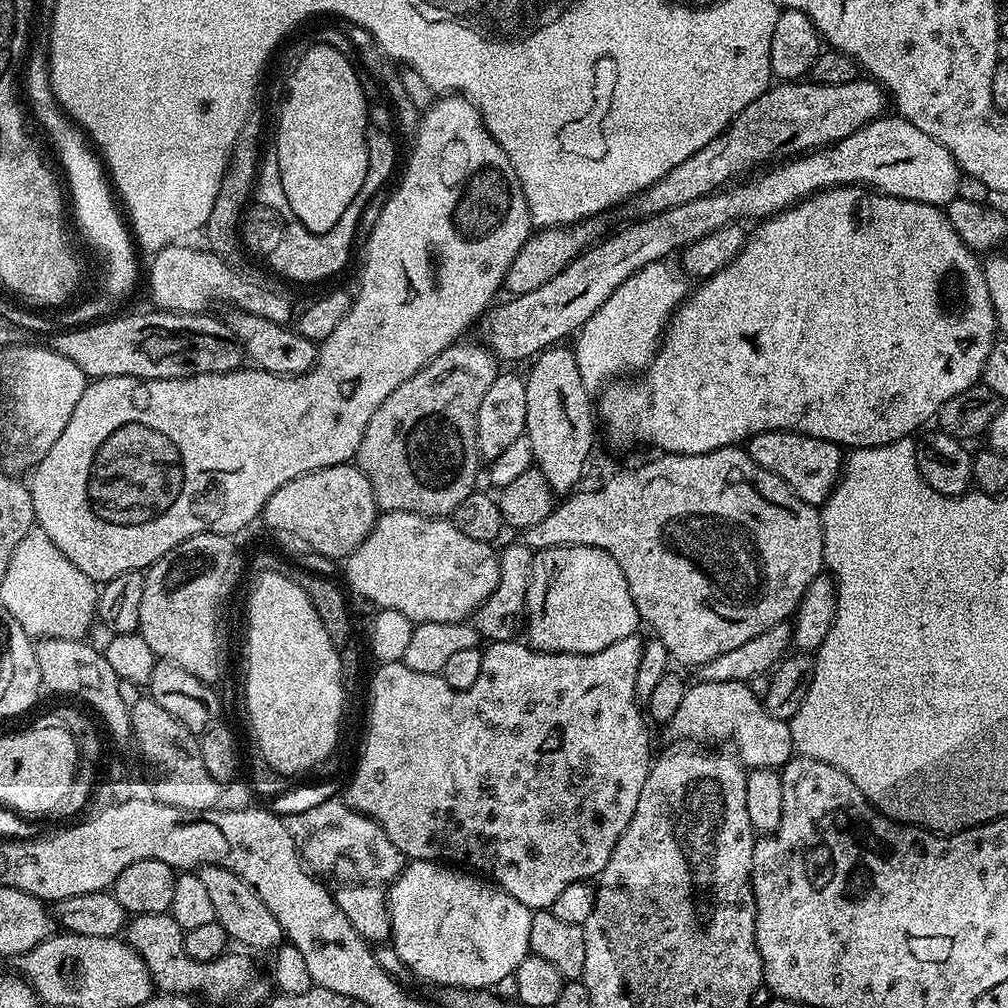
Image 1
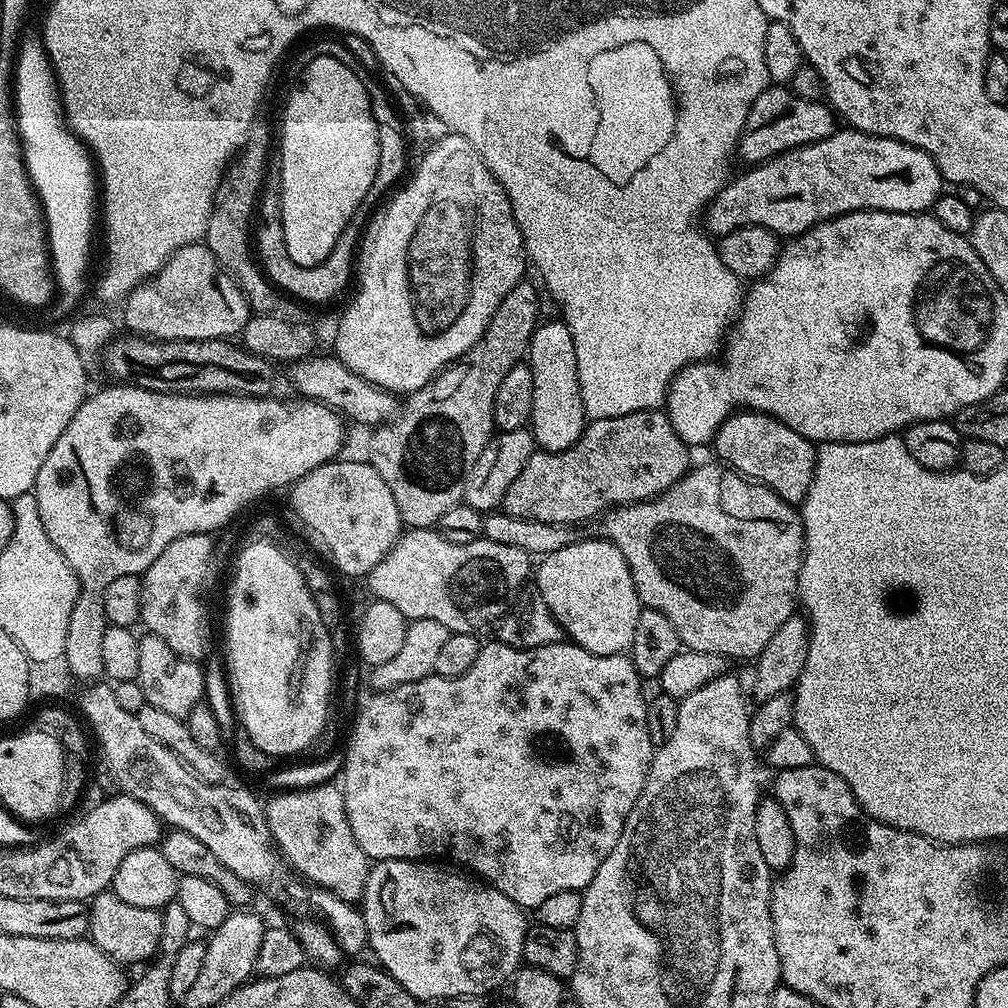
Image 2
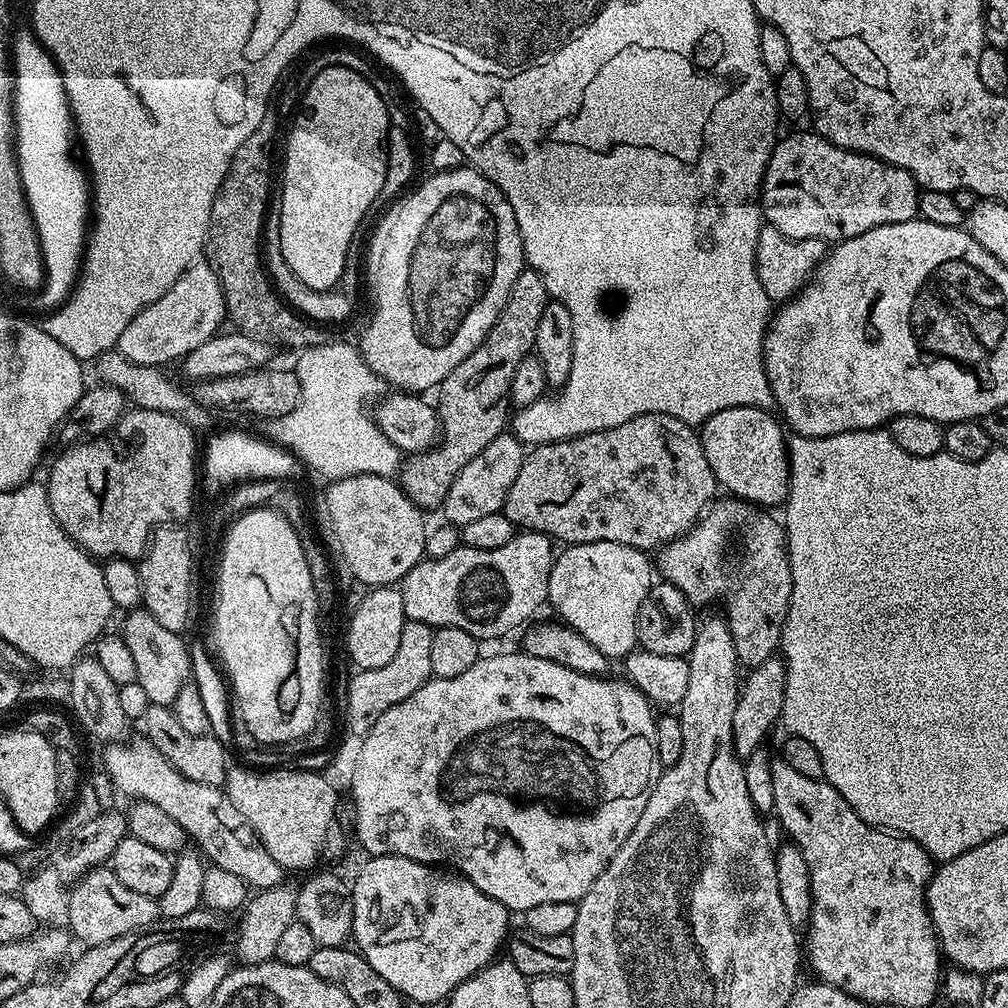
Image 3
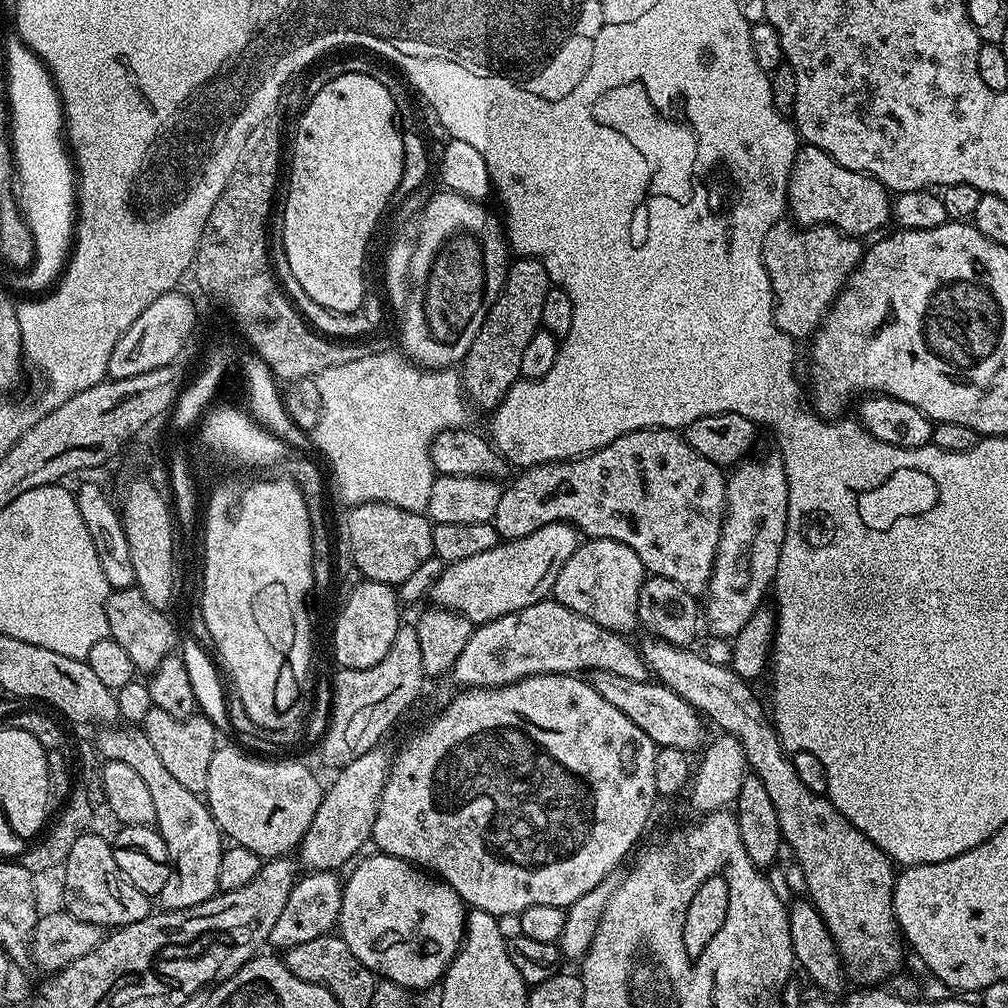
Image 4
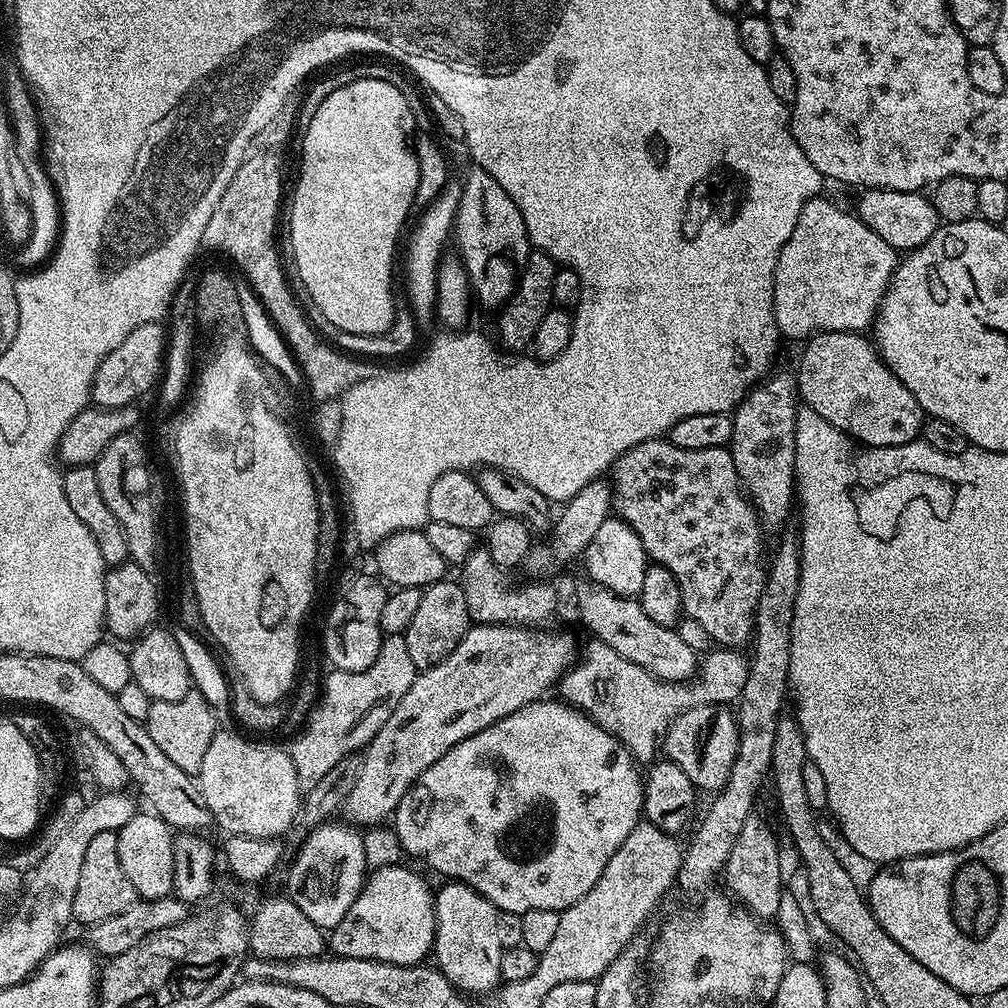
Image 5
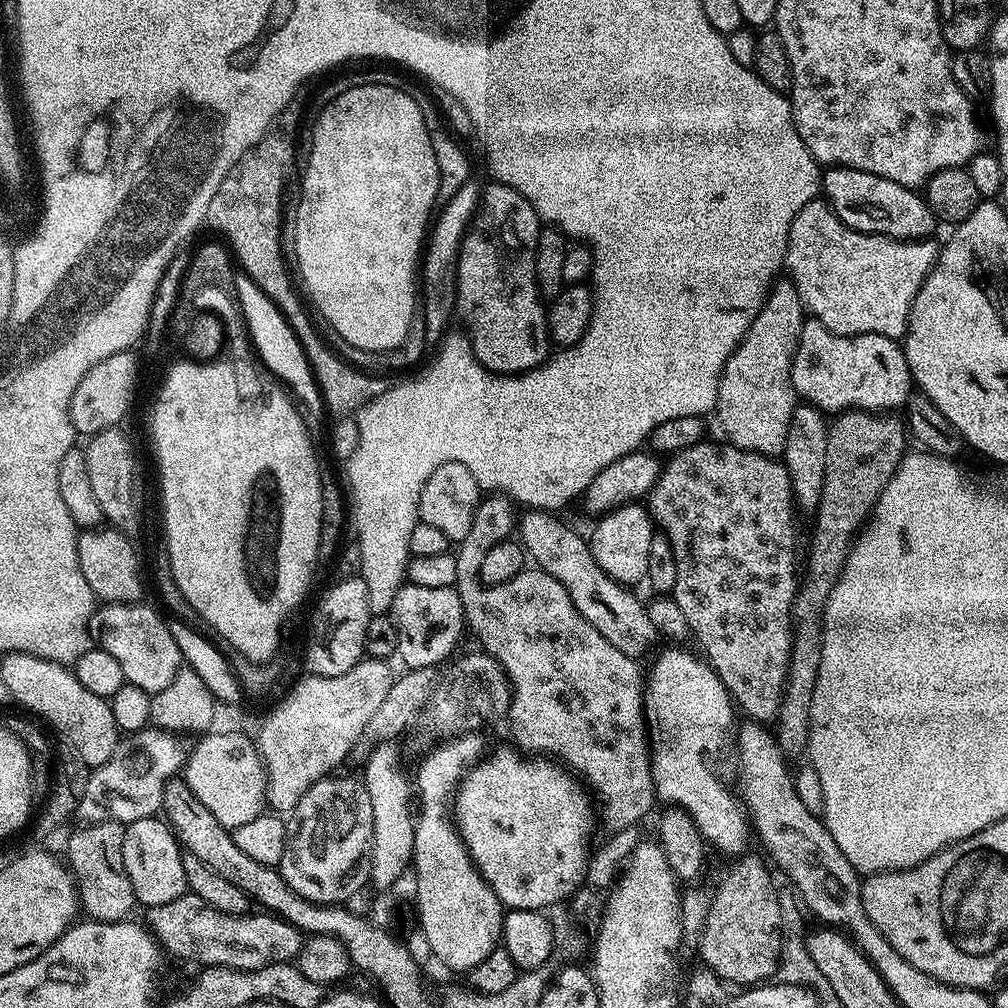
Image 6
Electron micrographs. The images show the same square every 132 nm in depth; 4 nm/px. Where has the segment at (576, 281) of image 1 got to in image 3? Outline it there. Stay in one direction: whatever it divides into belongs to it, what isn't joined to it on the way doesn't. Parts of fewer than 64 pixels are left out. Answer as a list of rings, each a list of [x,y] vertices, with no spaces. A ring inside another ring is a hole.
[[[808,130],[777,139],[760,187],[760,206],[763,219],[786,238],[839,242],[866,234],[866,230],[874,230],[874,226],[917,219],[921,191],[906,170],[873,156],[834,146]]]

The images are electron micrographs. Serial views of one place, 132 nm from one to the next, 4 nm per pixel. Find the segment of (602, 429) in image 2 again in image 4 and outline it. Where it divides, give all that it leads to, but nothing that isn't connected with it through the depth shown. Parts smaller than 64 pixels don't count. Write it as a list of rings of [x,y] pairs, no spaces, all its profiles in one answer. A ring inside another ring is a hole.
[[[643,428],[637,432],[627,432],[614,438],[614,442],[597,448],[595,452],[589,452],[586,456],[575,460],[558,460],[551,464],[537,464],[521,472],[524,473],[509,488],[505,487],[501,491],[494,517],[497,537],[504,540],[517,540],[534,534],[534,530],[538,530],[542,526],[570,524],[577,533],[583,534],[585,537],[594,540],[613,540],[630,546],[630,550],[634,550],[634,554],[638,554],[645,573],[670,578],[670,582],[678,582],[678,586],[682,586],[682,590],[686,590],[694,597],[707,593],[708,583],[712,577],[714,558],[718,550],[718,538],[722,534],[724,503],[726,502],[726,490],[724,489],[726,476],[725,473],[720,473],[723,472],[721,465],[710,462],[710,458],[702,458],[702,454],[698,454],[698,450],[694,450],[684,441],[683,435],[679,431],[671,428]]]

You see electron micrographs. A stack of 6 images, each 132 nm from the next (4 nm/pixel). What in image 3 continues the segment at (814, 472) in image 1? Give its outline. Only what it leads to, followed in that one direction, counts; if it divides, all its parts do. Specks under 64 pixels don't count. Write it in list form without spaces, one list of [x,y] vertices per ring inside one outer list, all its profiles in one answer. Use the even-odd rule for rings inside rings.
[[[734,406],[730,410],[718,410],[709,420],[699,425],[698,435],[706,462],[714,470],[714,478],[725,493],[753,506],[775,509],[788,498],[792,465],[788,463],[788,440],[783,423],[766,408]]]

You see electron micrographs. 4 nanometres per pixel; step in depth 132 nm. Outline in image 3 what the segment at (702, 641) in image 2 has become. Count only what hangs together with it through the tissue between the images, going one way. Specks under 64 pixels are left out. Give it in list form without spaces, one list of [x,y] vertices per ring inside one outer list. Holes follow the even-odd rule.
[[[724,498],[713,503],[705,511],[704,515],[696,521],[691,530],[685,536],[663,545],[655,553],[654,564],[665,581],[678,590],[694,606],[708,604],[719,596],[724,596],[724,604],[728,607],[726,619],[730,634],[736,637],[736,658],[741,665],[748,664],[749,669],[757,668],[762,662],[773,659],[780,647],[780,635],[782,626],[786,622],[786,614],[790,606],[790,594],[792,593],[792,575],[790,574],[790,558],[788,557],[788,537],[784,535],[784,525],[779,519],[772,517],[773,513],[761,510],[739,498]],[[740,532],[740,540],[744,543],[744,557],[740,560],[740,569],[728,588],[728,576],[724,573],[724,551],[732,540],[732,535]]]

